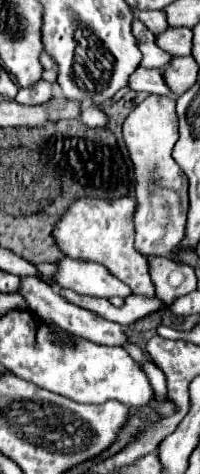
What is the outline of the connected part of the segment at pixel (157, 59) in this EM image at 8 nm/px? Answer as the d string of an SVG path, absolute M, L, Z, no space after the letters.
M139 19L133 21L133 33L135 33L135 37L139 41L139 49L143 53L141 65L149 67L149 69L153 69L153 67L155 69L165 69L173 57L155 43L155 35Z

